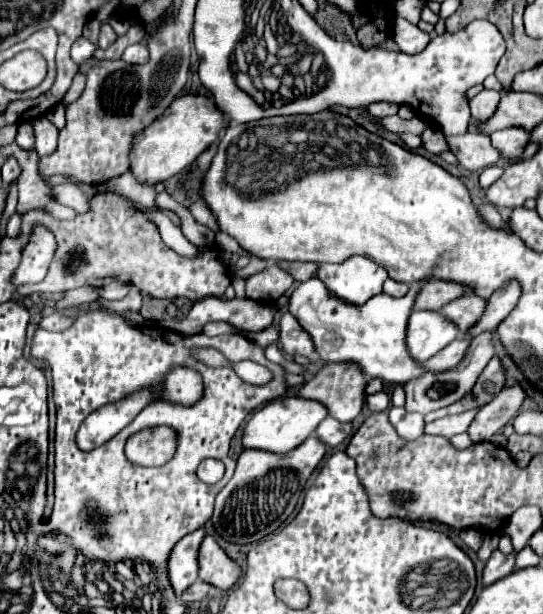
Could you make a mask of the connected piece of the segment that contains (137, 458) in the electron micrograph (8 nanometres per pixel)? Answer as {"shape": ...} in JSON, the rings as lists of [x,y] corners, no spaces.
{"shape":[[[168,426],[146,428],[128,438],[126,458],[138,466],[162,466],[174,456],[176,444],[176,430]]]}

